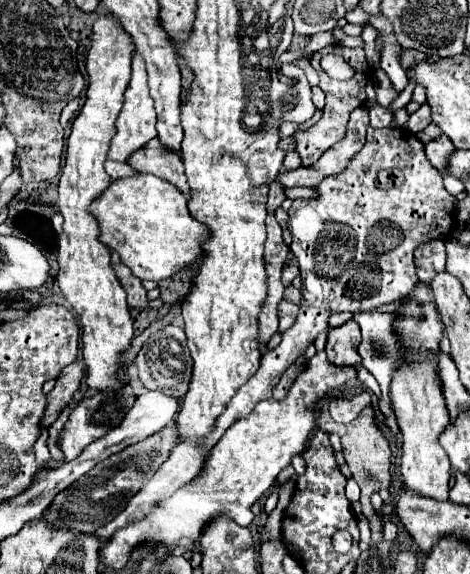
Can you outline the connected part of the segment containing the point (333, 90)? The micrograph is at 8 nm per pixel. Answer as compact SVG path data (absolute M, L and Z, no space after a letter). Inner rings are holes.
M332 44L332 46L326 46L326 48L322 48L322 50L314 52L314 54L310 56L310 64L312 64L312 68L316 68L316 72L318 72L318 76L320 76L320 84L318 84L318 86L322 86L322 90L326 92L326 106L324 106L324 110L322 110L322 118L320 118L312 128L308 128L308 130L296 130L296 134L294 134L294 140L296 140L294 150L300 154L302 164L314 164L314 162L322 156L324 150L328 150L332 144L340 142L340 140L346 136L346 126L348 126L348 120L350 120L350 112L352 112L354 108L358 108L358 106L364 106L364 102L350 102L350 98L352 98L354 94L360 94L360 90L362 90L362 88L366 86L366 82L370 80L370 72L372 72L362 48L346 48L346 46L338 46L338 44ZM324 54L338 54L338 56L342 56L350 66L356 68L358 74L356 74L348 84L340 84L340 82L332 80L332 78L322 70L322 66L320 66L320 58L322 58Z

